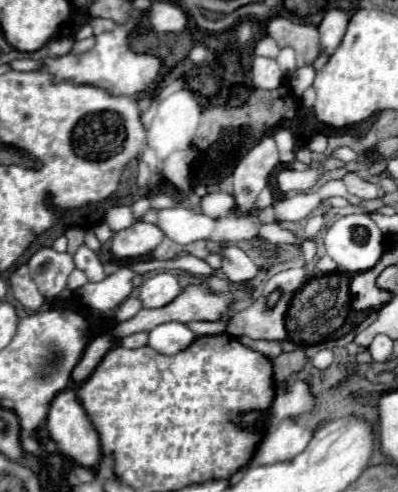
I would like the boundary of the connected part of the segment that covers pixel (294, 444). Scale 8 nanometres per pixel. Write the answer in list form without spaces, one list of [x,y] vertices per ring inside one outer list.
[[[283,420],[279,428],[273,434],[269,434],[269,438],[261,444],[261,452],[255,456],[251,466],[291,460],[297,454],[301,454],[309,442],[311,442],[309,430],[291,420]]]

